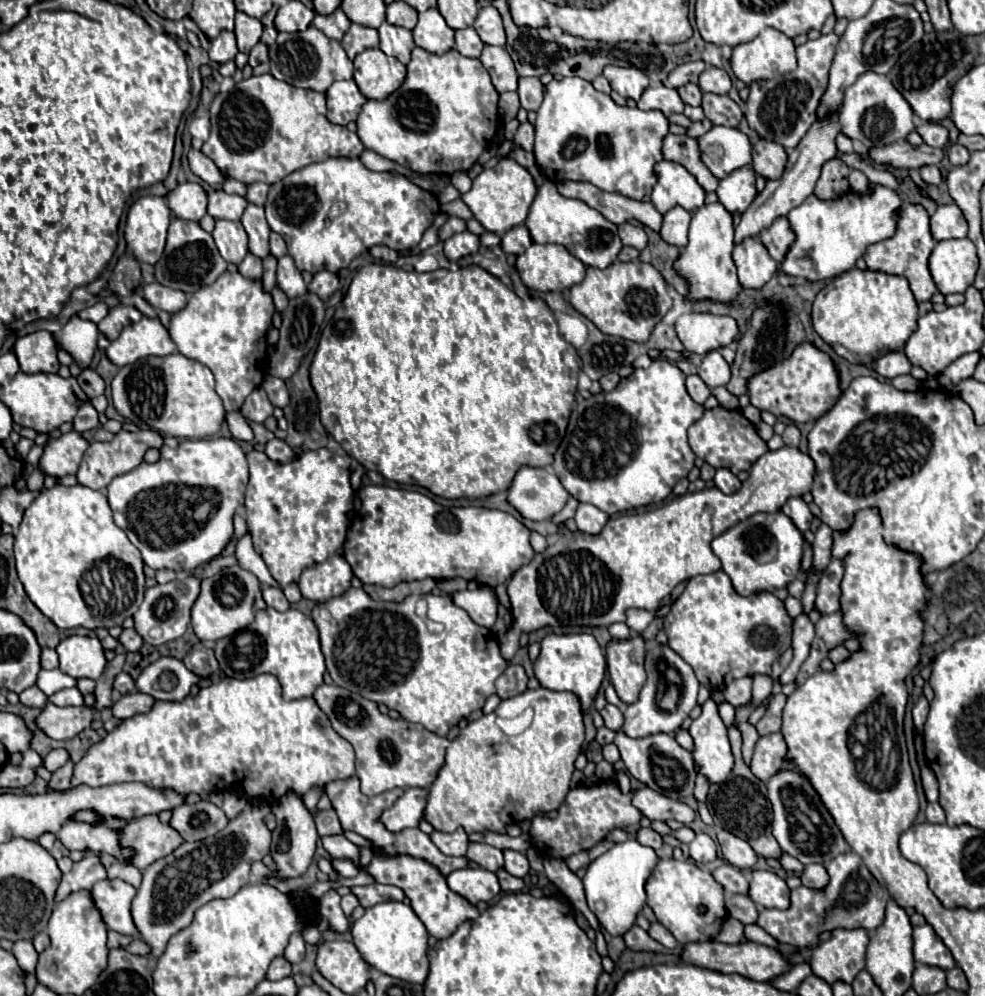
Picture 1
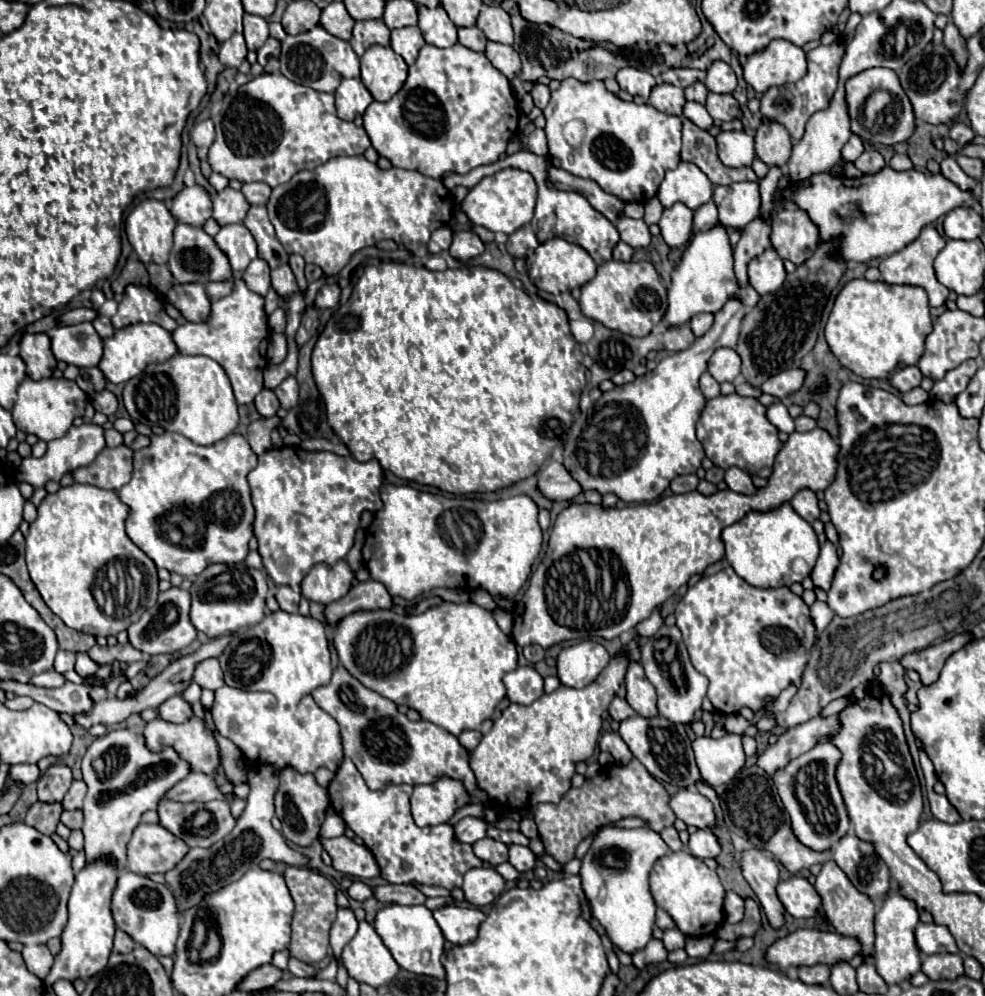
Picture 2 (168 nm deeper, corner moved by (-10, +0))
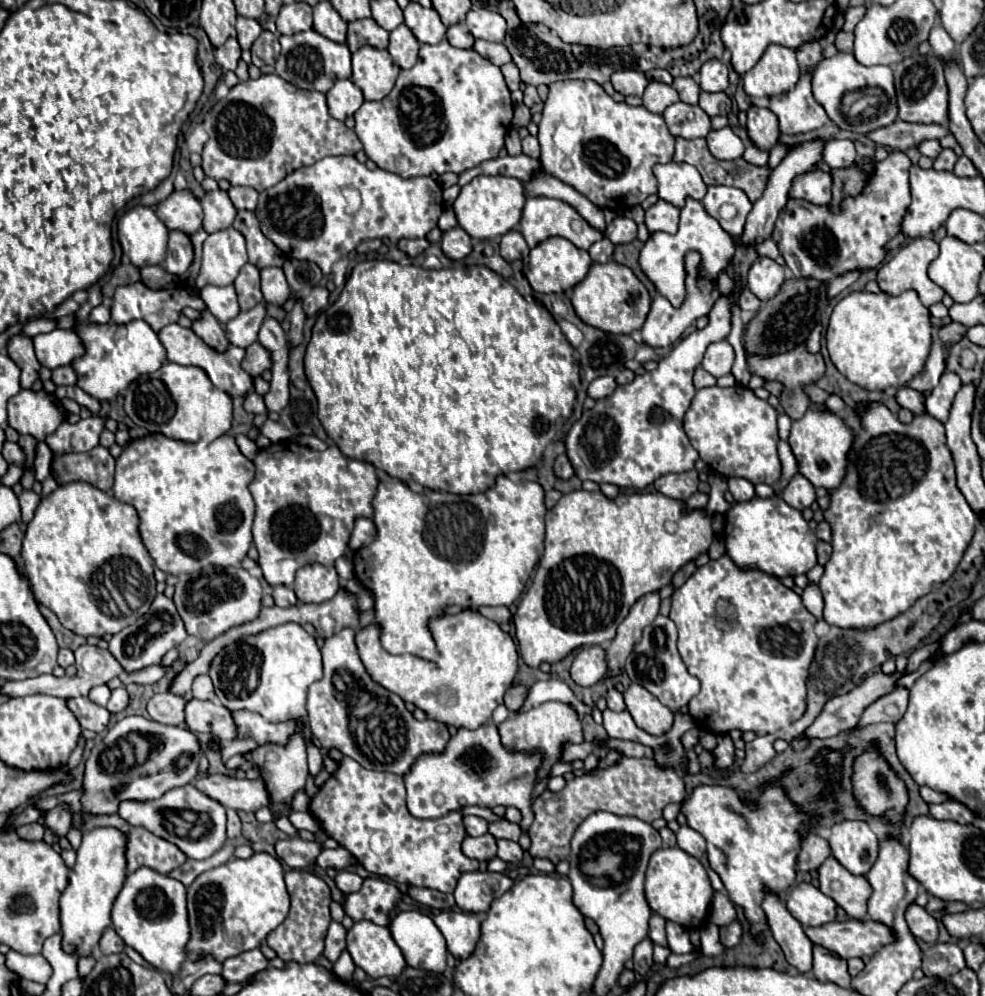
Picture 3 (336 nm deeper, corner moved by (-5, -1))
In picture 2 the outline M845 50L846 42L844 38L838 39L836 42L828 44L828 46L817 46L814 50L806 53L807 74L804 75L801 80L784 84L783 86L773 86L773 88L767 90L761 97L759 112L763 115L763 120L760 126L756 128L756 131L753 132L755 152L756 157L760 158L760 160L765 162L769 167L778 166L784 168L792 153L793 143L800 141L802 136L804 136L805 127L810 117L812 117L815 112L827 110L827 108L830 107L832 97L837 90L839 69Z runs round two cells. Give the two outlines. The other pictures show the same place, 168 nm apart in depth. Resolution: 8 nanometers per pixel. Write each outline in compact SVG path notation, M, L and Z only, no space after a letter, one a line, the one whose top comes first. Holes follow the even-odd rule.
M844 38L825 45L819 45L806 53L807 74L798 80L783 86L773 86L761 97L759 112L768 120L773 120L784 126L791 139L800 141L804 136L806 124L815 112L827 110L830 107L833 95L837 90L839 69L846 50Z
M763 117L754 134L756 157L769 167L784 168L792 153L794 141L780 123Z

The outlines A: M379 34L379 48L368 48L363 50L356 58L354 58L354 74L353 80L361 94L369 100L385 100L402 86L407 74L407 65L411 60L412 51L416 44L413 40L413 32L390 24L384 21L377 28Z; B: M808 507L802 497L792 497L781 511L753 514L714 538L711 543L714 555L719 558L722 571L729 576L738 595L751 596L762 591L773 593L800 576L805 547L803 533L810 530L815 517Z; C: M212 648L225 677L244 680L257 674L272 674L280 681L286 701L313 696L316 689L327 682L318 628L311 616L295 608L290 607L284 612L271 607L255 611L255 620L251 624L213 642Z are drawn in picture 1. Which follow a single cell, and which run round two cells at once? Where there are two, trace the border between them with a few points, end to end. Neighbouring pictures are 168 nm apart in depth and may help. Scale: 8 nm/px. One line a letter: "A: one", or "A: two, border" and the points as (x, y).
A: two, border (379, 49), (388, 55), (393, 55), (406, 65)
B: two, border (780, 511), (792, 522), (802, 533)
C: one

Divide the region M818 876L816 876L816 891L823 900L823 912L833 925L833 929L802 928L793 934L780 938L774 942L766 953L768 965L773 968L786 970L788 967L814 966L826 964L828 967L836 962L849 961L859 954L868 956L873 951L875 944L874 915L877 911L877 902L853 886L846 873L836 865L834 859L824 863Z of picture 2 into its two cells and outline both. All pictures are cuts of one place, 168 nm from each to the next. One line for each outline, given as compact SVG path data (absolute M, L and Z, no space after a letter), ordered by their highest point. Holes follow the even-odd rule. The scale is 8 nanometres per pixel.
M834 859L824 863L819 873L813 886L816 887L816 891L823 900L823 912L833 925L833 929L844 936L858 938L862 945L862 955L871 955L875 944L873 926L877 902L872 901L872 898L869 898L867 894L860 893L860 890L853 886L852 881L848 879L846 873L840 869L840 866L836 865Z
M802 928L774 942L768 948L765 957L771 967L786 970L788 967L814 966L815 964L826 964L829 967L836 962L852 960L859 954L862 954L862 945L858 938L844 936L835 929L809 930Z

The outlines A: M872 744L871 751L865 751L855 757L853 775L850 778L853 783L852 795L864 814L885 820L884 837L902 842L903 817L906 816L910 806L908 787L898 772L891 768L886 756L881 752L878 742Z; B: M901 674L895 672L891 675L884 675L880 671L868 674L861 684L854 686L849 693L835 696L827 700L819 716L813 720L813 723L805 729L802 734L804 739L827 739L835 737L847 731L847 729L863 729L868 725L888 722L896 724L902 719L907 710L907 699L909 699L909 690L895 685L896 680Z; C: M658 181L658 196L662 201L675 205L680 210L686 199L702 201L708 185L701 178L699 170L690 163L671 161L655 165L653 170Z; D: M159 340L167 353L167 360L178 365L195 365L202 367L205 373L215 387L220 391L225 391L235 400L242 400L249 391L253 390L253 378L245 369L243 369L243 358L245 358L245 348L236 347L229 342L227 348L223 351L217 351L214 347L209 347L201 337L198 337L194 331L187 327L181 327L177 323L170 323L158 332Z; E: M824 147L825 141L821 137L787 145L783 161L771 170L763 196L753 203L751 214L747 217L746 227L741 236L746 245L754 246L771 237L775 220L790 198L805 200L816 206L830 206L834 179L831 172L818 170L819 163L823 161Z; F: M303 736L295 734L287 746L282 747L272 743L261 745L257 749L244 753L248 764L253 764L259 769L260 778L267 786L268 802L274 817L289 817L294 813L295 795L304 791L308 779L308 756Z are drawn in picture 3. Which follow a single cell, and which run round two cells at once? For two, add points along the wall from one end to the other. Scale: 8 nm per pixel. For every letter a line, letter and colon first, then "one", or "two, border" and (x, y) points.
A: one
B: two, border (896, 686), (873, 700), (860, 713), (856, 726)
C: one
D: one
E: two, border (817, 170), (799, 174), (792, 181), (789, 190), (790, 197)
F: one

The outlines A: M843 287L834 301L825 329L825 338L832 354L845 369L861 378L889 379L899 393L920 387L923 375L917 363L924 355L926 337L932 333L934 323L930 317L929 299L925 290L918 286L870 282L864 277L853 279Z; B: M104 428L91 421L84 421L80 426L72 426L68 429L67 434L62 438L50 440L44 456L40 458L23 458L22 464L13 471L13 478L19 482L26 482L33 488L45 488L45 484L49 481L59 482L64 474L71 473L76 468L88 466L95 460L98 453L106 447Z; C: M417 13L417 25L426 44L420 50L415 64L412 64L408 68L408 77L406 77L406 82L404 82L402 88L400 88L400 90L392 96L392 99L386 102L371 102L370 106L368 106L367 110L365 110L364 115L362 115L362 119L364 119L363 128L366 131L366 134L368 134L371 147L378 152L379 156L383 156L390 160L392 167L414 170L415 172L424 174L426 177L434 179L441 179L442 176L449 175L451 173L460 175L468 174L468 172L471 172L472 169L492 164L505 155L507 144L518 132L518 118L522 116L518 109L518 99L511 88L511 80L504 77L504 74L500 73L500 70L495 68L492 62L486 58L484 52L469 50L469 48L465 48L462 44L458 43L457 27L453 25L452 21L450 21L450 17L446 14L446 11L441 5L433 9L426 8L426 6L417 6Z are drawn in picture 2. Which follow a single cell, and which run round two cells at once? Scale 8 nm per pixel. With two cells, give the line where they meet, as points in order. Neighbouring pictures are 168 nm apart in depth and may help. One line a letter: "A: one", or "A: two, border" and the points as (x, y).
A: two, border (916, 365), (903, 365), (888, 378)
B: one
C: two, border (426, 43), (437, 47), (447, 47), (457, 43)

